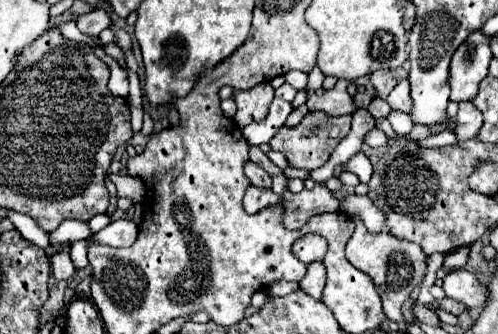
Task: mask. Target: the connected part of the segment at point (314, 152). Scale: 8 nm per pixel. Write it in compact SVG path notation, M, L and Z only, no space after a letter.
M310 112L300 122L300 126L296 126L296 128L282 126L278 130L278 134L272 138L270 146L272 146L272 150L282 152L292 168L304 168L304 170L310 172L310 170L316 170L316 168L326 164L326 160L330 158L330 154L334 152L338 142L350 132L350 122L352 122L350 114L332 118L332 116L326 116L324 112L322 114L320 112Z

